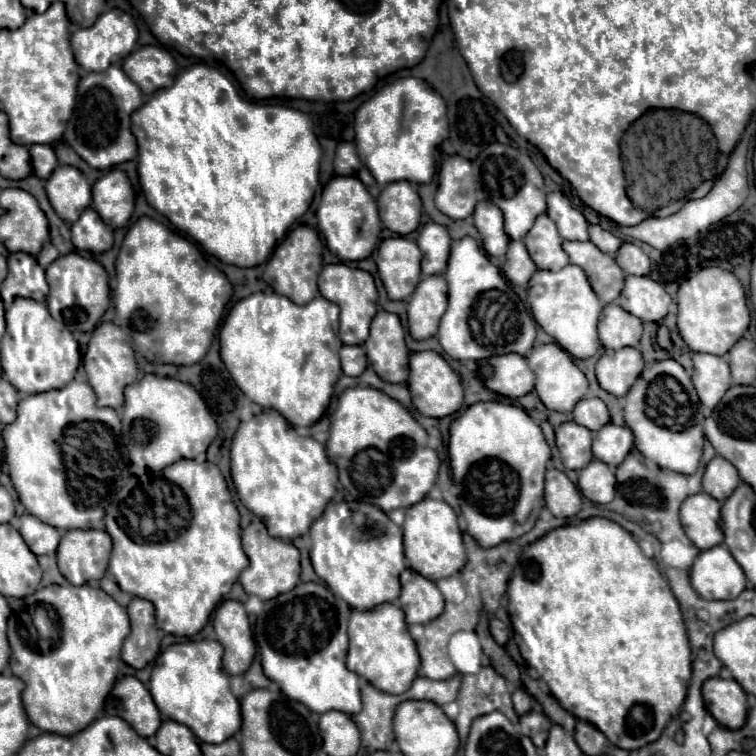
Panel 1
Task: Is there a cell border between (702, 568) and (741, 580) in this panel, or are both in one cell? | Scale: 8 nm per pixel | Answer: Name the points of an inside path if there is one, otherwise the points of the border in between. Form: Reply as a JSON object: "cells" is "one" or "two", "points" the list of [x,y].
{"cells":"one","points":[[721,579]]}

